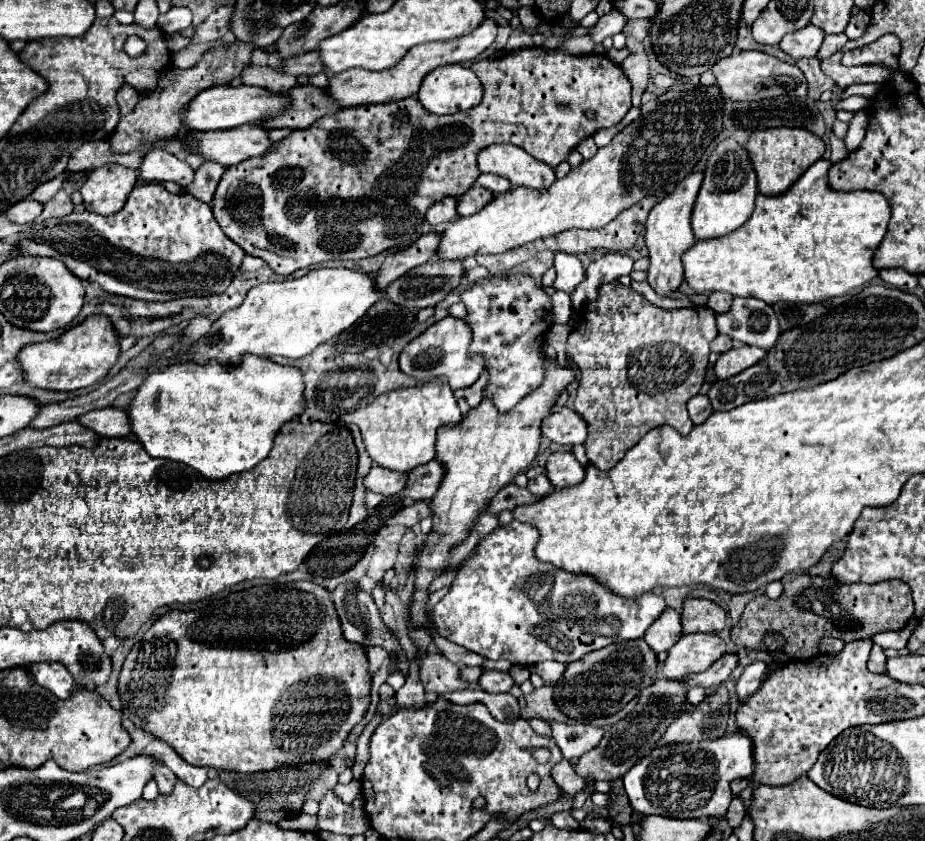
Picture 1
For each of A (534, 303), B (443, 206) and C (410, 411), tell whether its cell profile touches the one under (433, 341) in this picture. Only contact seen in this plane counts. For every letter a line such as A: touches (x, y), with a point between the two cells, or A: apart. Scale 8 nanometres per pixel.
A: touches (471, 342)
B: apart
C: touches (439, 376)

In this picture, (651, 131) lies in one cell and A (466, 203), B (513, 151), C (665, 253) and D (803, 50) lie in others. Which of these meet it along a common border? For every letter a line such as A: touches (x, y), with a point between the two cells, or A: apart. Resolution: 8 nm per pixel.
A: touches (479, 210)
B: touches (534, 187)
C: touches (680, 181)
D: apart

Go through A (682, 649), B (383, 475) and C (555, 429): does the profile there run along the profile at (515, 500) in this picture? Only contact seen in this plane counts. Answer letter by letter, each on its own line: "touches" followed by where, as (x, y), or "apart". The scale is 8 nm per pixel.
A: apart
B: apart
C: apart

